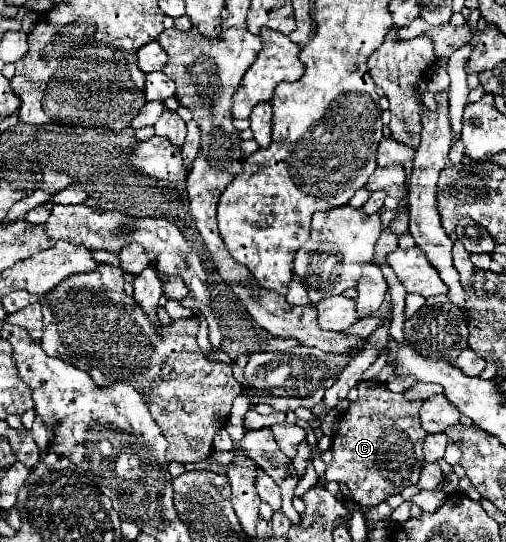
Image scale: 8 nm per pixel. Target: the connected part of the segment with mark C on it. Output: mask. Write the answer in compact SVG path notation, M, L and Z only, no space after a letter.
M360 381L358 393L360 397L340 415L338 429L332 435L334 461L326 469L324 481L348 485L358 505L374 507L386 501L386 497L400 493L400 489L418 483L426 463L422 451L426 431L420 425L420 407L424 401L410 401L404 395L392 393L386 383L370 385L370 381Z

